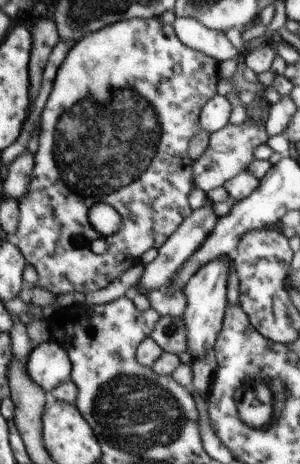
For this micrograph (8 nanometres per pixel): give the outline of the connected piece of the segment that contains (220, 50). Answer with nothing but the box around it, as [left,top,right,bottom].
[171,17,242,61]

